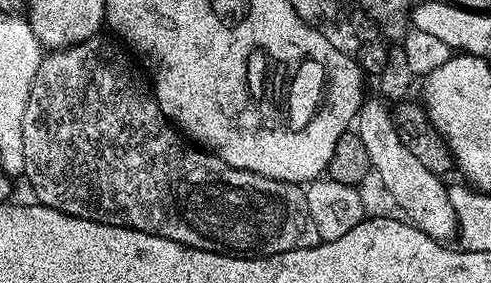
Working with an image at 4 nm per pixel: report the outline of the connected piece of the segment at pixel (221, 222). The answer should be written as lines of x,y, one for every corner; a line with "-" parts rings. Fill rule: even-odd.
102,37
85,38
83,42
77,42
74,46
47,53
36,72
36,80
32,80
28,104
24,108
24,168
26,169
24,178
25,181
30,181
30,186
34,189
35,196
38,197
35,199
41,205
56,208
68,216
76,216
100,224
131,226
133,230
176,240
182,246
191,246
197,250
207,250
217,254
267,258
280,252
303,250
305,246
315,245
316,235
308,212
306,192
299,183
272,180
256,172
232,168
215,154
191,144
175,129
170,119
162,115
162,109
158,107
151,87
147,85
144,78
144,83
142,83
141,76
130,67
129,60
122,55
123,47
117,41
109,42
108,39

